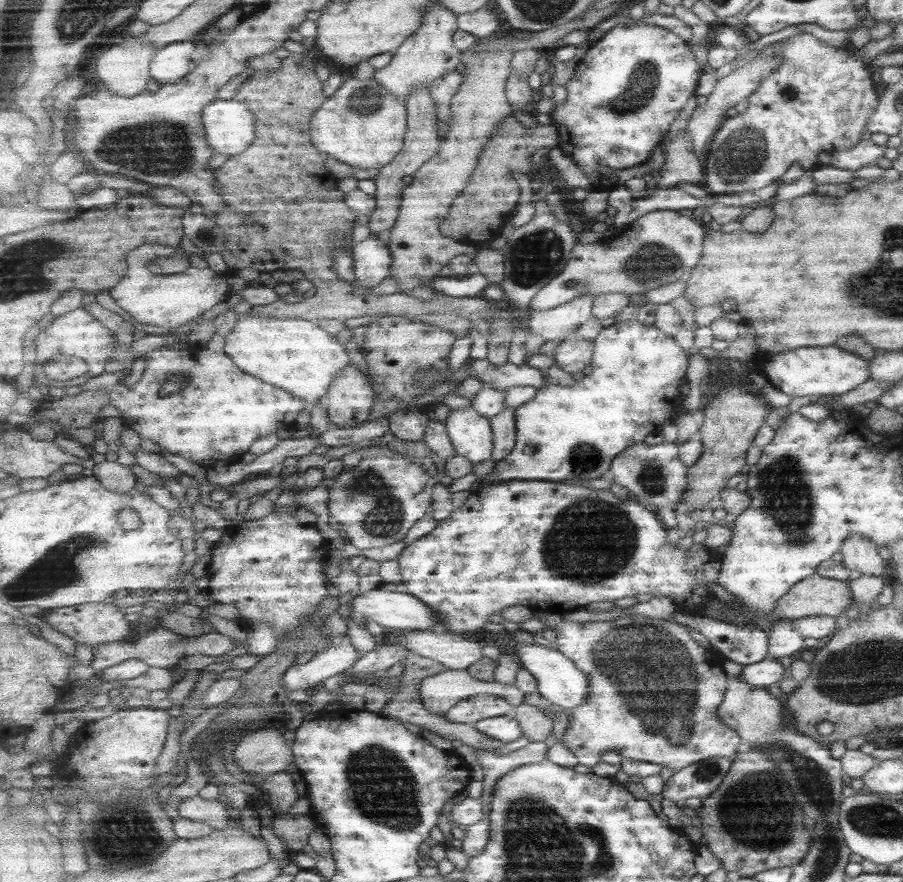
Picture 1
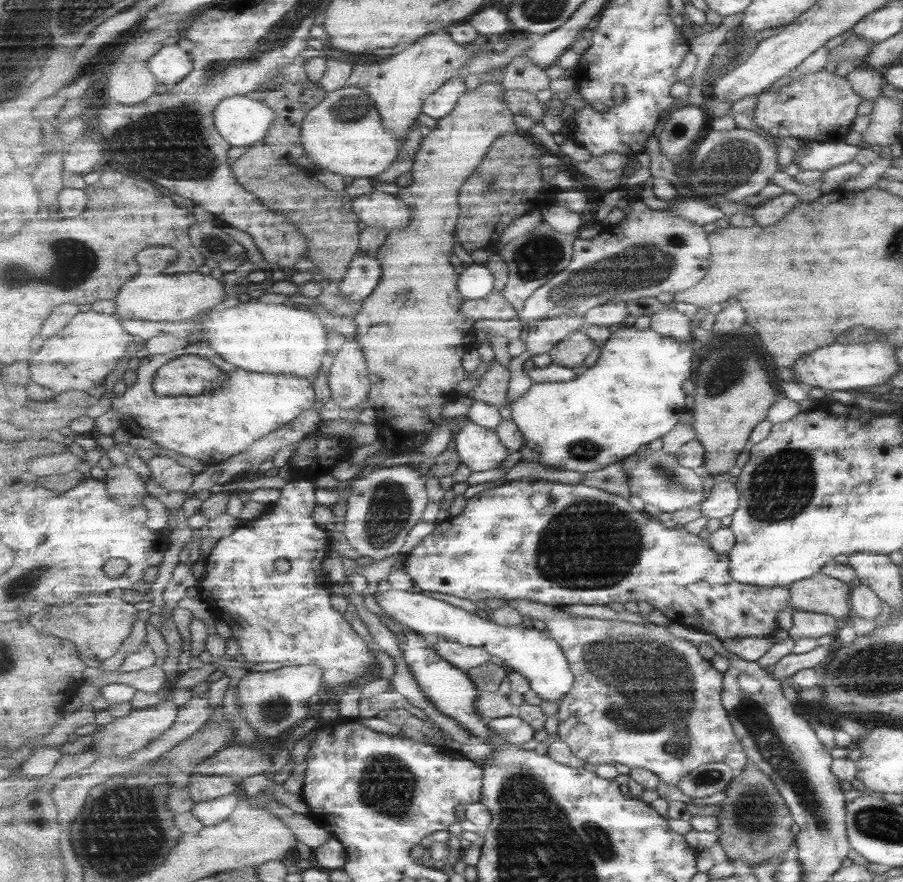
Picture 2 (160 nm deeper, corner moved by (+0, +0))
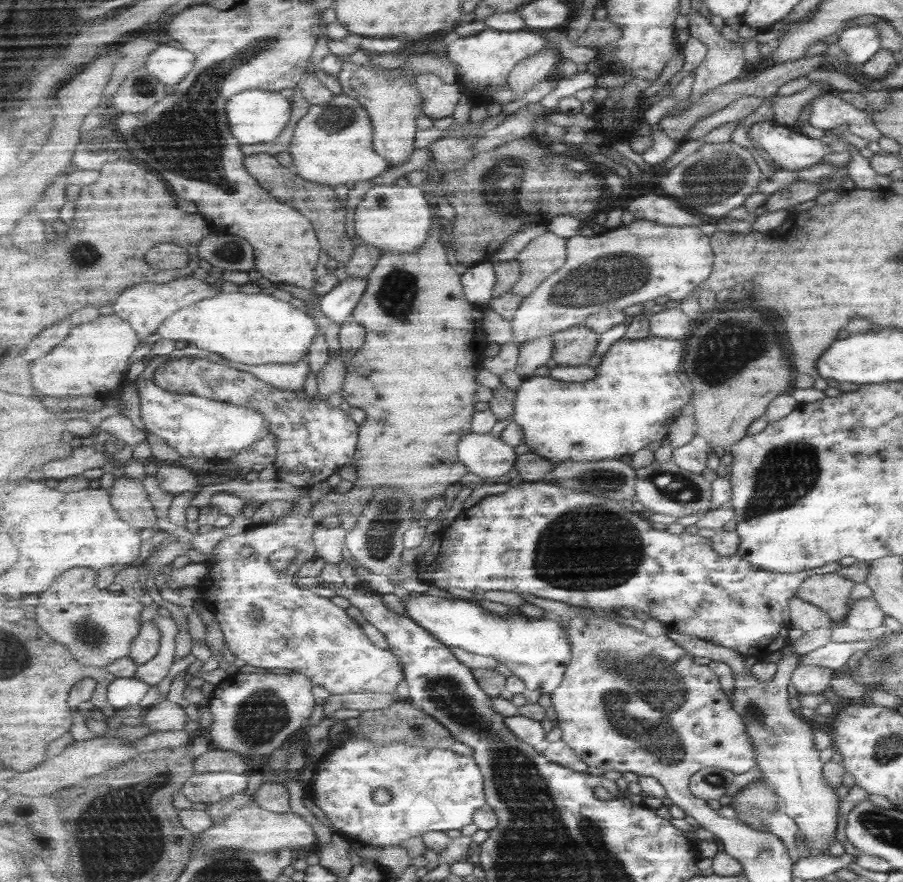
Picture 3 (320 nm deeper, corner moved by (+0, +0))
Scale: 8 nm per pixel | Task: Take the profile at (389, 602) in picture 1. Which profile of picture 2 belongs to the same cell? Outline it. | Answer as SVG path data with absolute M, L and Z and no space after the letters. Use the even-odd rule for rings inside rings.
M391 589L384 593L376 592L374 596L381 610L407 629L427 636L431 640L444 638L463 646L476 646L477 648L482 646L489 654L501 658L503 665L510 672L518 672L525 676L530 682L531 690L541 700L559 704L574 686L575 677L566 652L553 637L548 635L547 631L523 625L503 626L492 619L485 620L477 614L422 593L412 594Z

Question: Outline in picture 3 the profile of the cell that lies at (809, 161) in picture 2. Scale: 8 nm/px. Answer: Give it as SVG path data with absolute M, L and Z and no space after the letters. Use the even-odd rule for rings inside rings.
M774 120L753 124L748 129L747 138L752 138L774 164L793 172L821 163L821 158L832 152L830 146L819 139L802 135Z

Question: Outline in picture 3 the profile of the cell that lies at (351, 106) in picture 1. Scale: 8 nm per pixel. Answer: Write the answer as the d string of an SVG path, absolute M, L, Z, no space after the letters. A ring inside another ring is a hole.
M343 94L318 106L311 105L296 124L286 149L300 178L331 188L355 186L381 176L388 169L387 159L375 152L374 125L367 110L354 97Z

